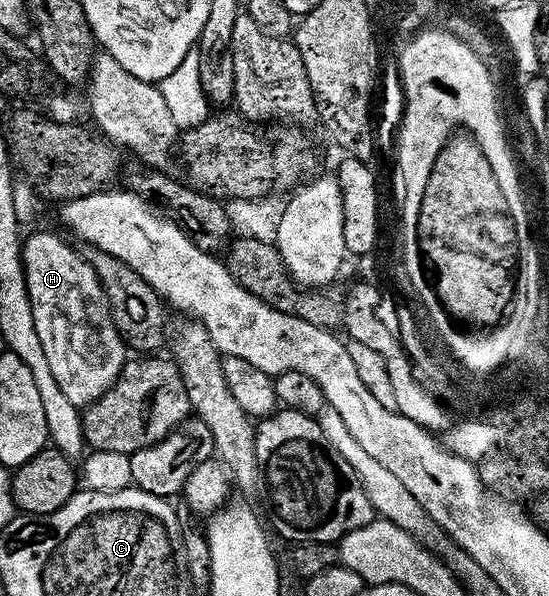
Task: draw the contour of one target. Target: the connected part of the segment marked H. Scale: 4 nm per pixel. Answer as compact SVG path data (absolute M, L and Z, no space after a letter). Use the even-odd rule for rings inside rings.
M35 231L28 233L21 257L31 314L37 316L35 330L59 390L67 394L72 404L88 406L121 377L127 341L113 321L109 300L88 259L80 256L63 237Z

